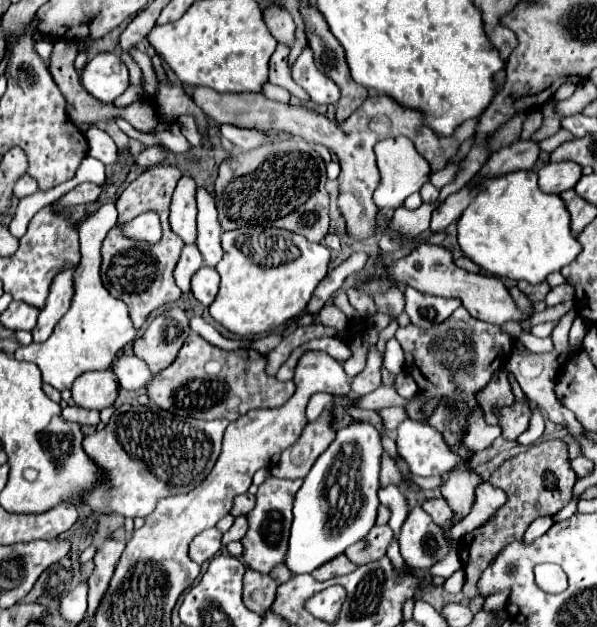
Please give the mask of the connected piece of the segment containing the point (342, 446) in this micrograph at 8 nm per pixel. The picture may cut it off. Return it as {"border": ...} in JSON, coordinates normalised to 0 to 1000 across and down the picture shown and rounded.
{"border":[[[616,671],[573,681],[553,713],[529,732],[509,774],[492,793],[492,834],[486,847],[476,901],[489,920],[523,914],[536,901],[566,888],[580,872],[610,860],[626,841],[637,780],[640,691]]]}

